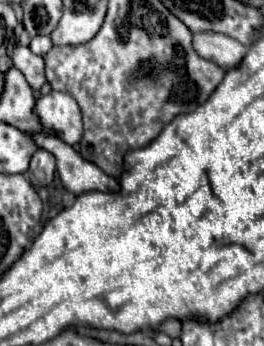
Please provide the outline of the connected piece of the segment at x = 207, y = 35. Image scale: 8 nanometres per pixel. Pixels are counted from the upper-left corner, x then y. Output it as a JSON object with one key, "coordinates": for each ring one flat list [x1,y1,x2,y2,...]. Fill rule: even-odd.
{"coordinates":[[194,32,192,44,202,58,212,60,222,70,236,68,248,52,244,44,238,44,238,40,222,34,212,34,212,32]]}

